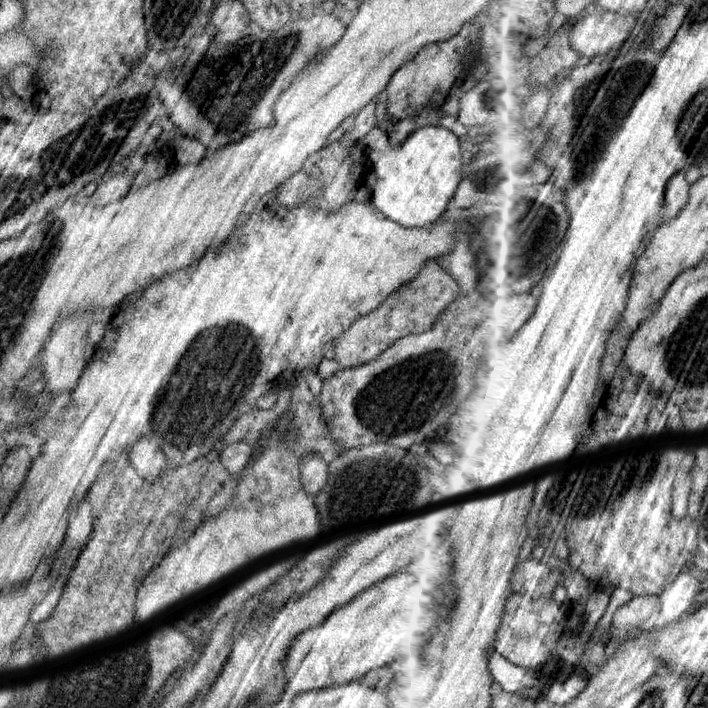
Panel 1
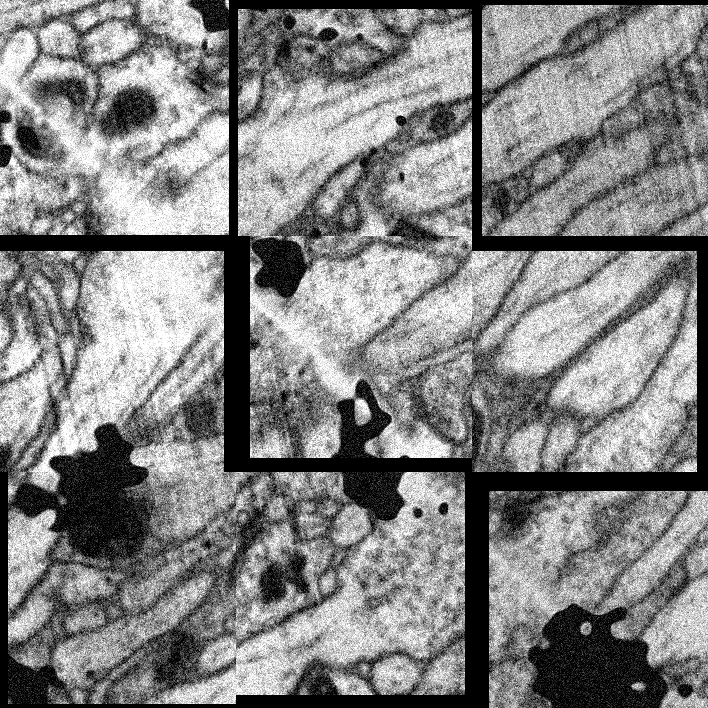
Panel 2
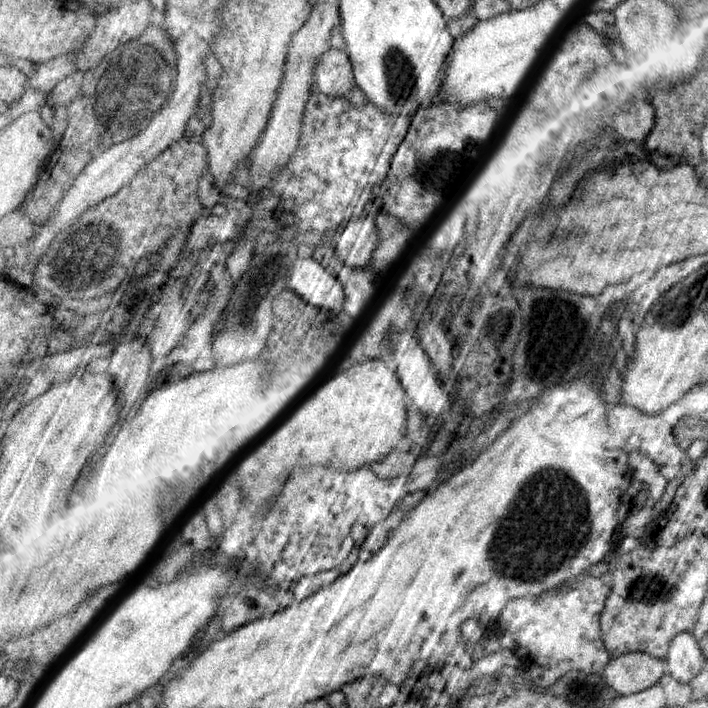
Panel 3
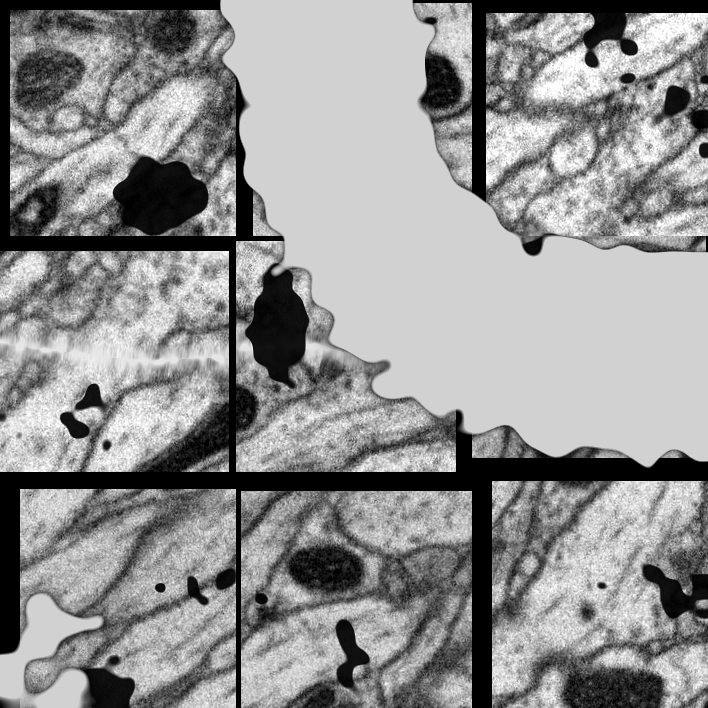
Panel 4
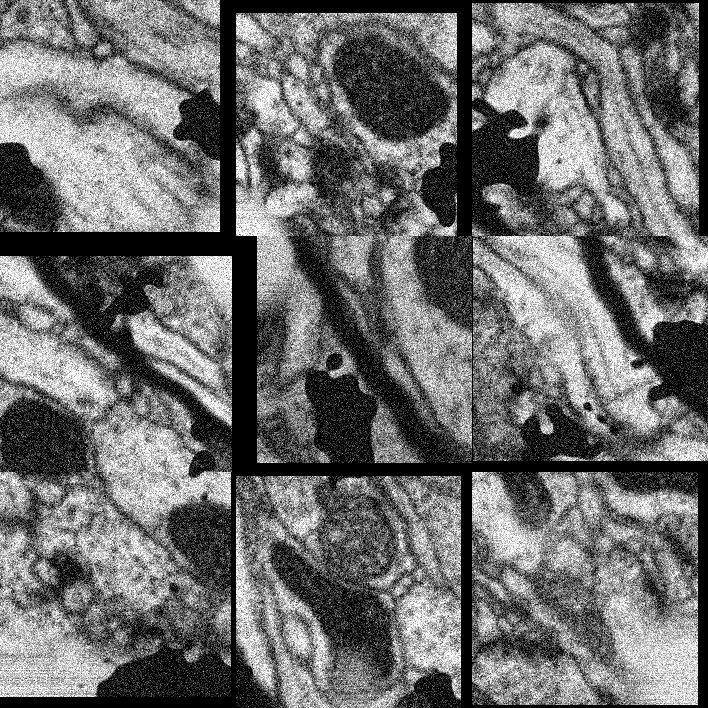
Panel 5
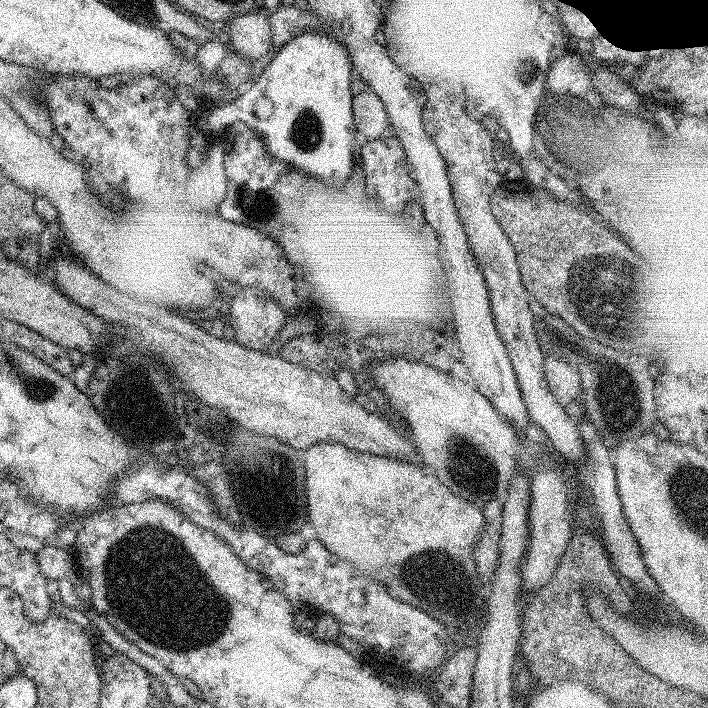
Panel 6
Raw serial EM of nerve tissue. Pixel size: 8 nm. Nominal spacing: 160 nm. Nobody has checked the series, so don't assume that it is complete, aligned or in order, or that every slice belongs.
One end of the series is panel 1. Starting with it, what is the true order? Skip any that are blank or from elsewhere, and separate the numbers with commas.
1, 5, 6, 3, 2, 4

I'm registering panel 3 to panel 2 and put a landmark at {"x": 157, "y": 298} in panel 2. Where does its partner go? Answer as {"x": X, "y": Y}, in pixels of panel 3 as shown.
{"x": 552, "y": 449}

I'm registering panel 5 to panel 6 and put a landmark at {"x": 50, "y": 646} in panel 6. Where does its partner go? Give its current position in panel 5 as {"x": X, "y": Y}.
{"x": 263, "y": 124}

